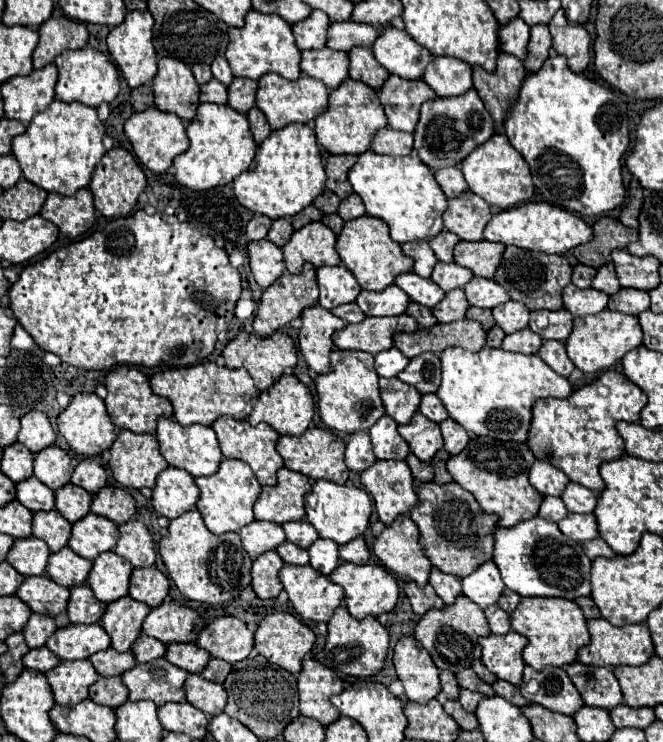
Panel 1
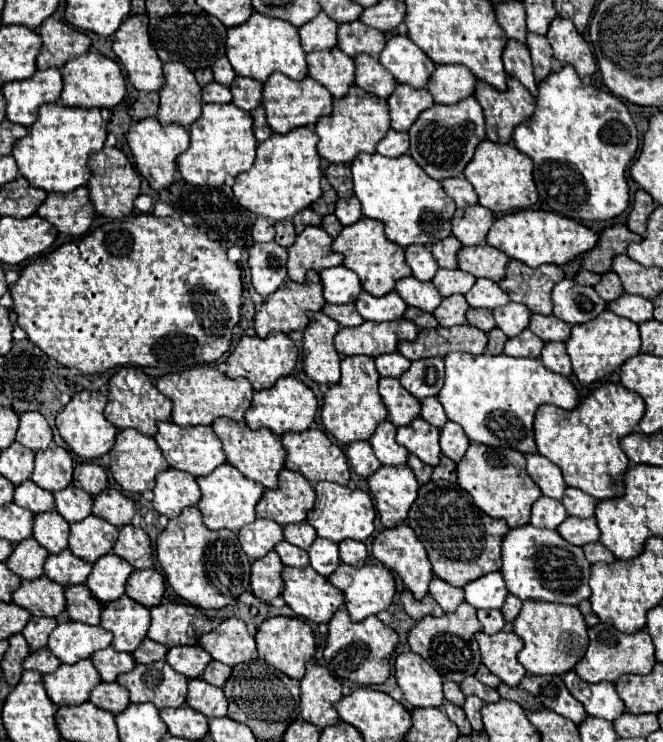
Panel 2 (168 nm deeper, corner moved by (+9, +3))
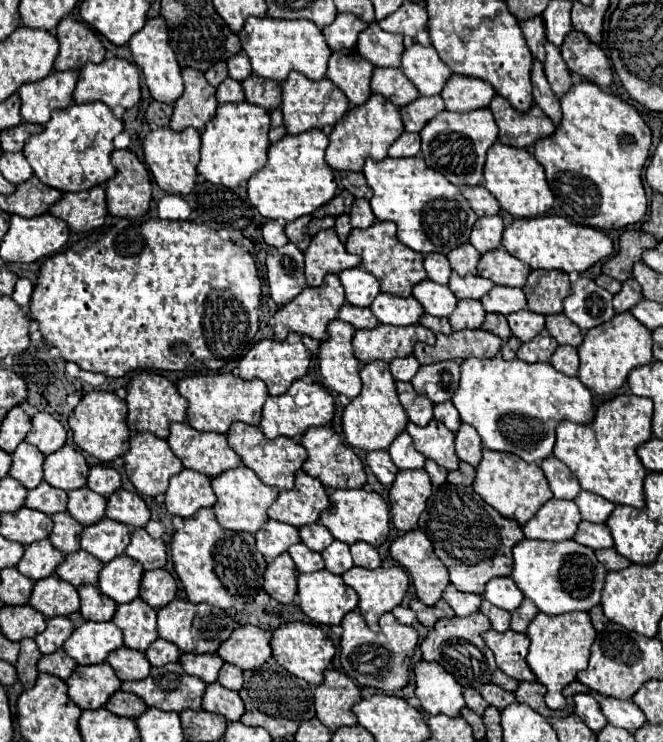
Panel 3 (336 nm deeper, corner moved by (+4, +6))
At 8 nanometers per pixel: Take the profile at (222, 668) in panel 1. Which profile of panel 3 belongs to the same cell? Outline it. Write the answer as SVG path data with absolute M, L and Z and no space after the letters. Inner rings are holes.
M225 664L221 668L221 674L219 674L219 680L217 680L221 686L229 688L229 690L235 690L239 692L243 688L243 670L233 666L233 664Z

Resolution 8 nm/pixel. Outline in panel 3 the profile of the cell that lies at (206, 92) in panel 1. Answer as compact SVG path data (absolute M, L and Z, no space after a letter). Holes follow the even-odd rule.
M227 78L225 82L221 82L221 84L217 86L217 100L219 100L219 104L245 100L241 82L237 82L237 80L233 80L233 78Z

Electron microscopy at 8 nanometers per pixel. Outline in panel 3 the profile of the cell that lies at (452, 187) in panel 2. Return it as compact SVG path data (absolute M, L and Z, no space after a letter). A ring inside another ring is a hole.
M463 186L461 188L465 198L469 200L469 204L473 206L473 210L479 214L479 216L493 216L493 214L499 214L501 212L501 206L497 202L497 198L483 186Z

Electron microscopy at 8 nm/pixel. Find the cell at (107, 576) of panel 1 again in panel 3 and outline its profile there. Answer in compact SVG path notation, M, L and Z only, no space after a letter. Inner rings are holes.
M117 556L103 566L99 574L99 590L113 598L117 604L133 602L139 598L139 584L143 578L143 566L129 556Z

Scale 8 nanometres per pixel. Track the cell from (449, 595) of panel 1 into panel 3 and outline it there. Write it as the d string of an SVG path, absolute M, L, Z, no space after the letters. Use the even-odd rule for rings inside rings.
M447 586L445 592L443 592L443 600L455 610L457 616L471 616L473 612L479 610L479 604L481 604L481 596L477 594L465 594L465 592L459 592L455 586Z

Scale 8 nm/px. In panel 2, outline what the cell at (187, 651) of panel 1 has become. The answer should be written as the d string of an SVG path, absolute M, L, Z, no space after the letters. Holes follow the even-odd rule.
M178 645L170 647L166 661L174 671L186 675L188 679L196 679L202 675L204 667L212 661L212 657L198 645Z

